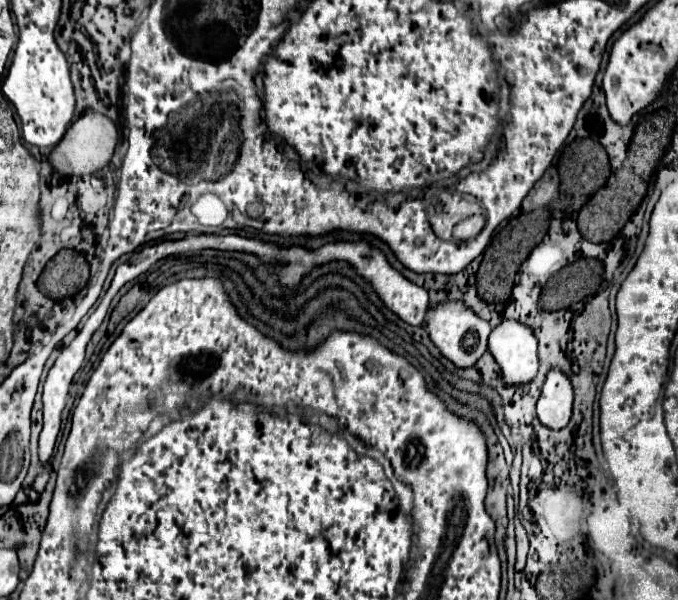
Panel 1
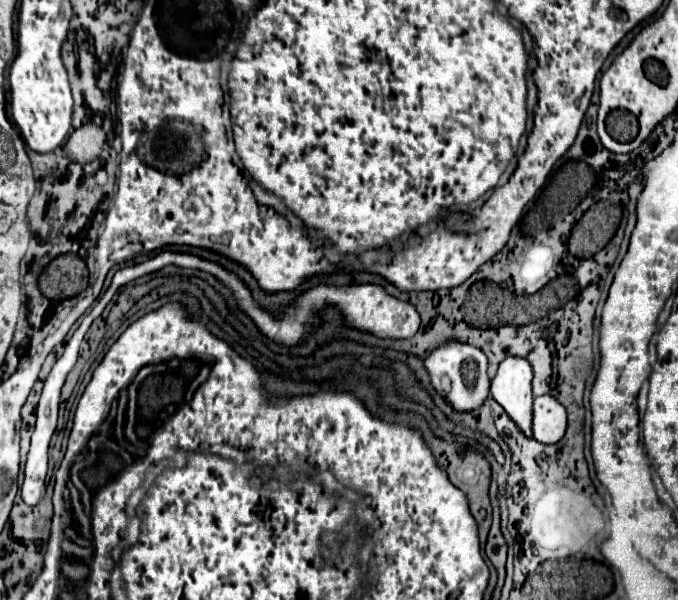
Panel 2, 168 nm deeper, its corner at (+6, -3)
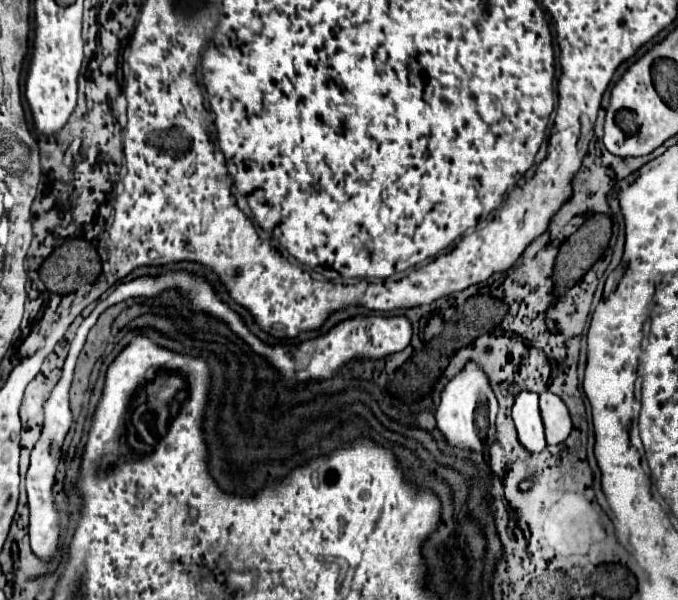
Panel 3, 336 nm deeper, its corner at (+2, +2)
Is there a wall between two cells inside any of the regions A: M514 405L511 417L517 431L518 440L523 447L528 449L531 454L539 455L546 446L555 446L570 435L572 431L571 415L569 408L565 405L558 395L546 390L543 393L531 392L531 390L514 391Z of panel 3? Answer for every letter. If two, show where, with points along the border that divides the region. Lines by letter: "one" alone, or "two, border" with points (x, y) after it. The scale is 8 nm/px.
A: two, border (539, 394), (539, 413), (544, 430), (544, 440), (547, 445)

